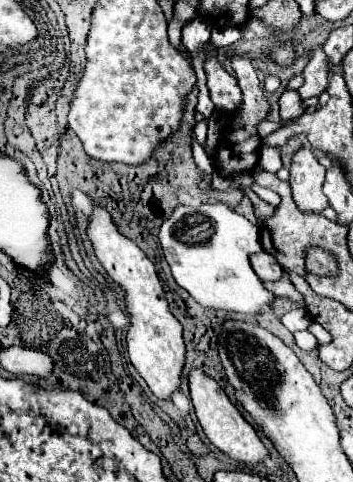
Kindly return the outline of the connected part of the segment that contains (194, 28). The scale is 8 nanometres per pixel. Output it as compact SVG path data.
M197 17L183 27L183 39L181 41L191 51L193 63L199 63L199 61L205 59L203 45L209 41L209 35L211 35L209 23L205 23L205 21L197 19Z

